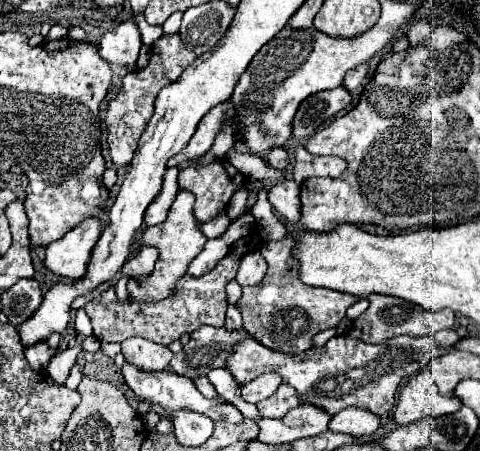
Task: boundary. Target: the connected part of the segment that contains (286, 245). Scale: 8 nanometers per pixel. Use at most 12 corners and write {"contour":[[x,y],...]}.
{"contour":[[292,237],[266,241],[268,273],[242,287],[244,329],[298,355],[354,295],[298,279]]}

